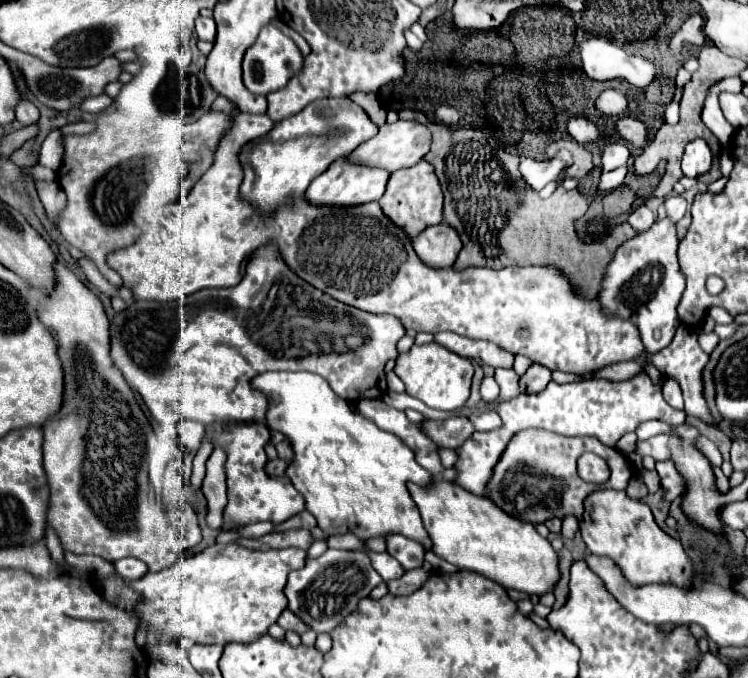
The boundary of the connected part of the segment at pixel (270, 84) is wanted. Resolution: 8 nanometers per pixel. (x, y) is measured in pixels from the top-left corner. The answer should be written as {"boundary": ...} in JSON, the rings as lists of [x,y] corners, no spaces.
{"boundary":[[[275,23],[261,27],[257,41],[245,51],[243,59],[243,83],[251,93],[267,95],[269,91],[277,91],[287,85],[287,81],[301,67],[303,57],[291,37],[287,37]]]}

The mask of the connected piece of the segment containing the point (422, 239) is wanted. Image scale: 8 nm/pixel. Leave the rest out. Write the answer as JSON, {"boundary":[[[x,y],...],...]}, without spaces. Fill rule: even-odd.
{"boundary":[[[439,223],[421,231],[413,239],[413,247],[423,263],[437,269],[437,267],[451,267],[463,243],[459,239],[459,233],[451,225]]]}

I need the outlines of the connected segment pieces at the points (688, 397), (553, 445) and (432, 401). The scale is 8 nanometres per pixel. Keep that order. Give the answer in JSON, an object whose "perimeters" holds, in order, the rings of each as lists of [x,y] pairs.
{"perimeters":[[[[680,324],[677,328],[675,336],[668,347],[651,355],[651,363],[663,373],[663,375],[671,375],[683,389],[683,399],[685,399],[685,413],[689,417],[697,417],[701,419],[707,427],[713,427],[717,431],[723,431],[719,421],[713,419],[711,409],[707,407],[707,401],[703,397],[703,369],[709,363],[709,355],[701,349],[697,343],[697,335],[691,333],[691,329],[687,330],[685,325]]],[[[539,429],[539,431],[521,431],[519,435],[515,435],[511,439],[511,443],[507,445],[507,449],[501,455],[499,463],[495,465],[495,473],[493,473],[491,481],[489,481],[489,493],[491,493],[489,499],[493,499],[509,515],[515,515],[515,517],[519,517],[523,521],[529,521],[529,523],[543,523],[543,521],[547,521],[551,517],[565,517],[567,513],[573,513],[573,515],[577,515],[577,519],[581,519],[581,515],[583,515],[583,499],[591,491],[599,489],[597,485],[591,485],[591,483],[583,481],[577,475],[577,457],[583,455],[585,451],[593,451],[599,457],[603,457],[605,463],[611,469],[611,477],[599,487],[603,487],[603,489],[625,489],[627,487],[627,481],[633,475],[633,467],[627,463],[627,459],[617,449],[605,447],[595,437],[573,437],[571,439],[571,437],[559,437],[555,433]]],[[[439,343],[429,345],[413,345],[407,353],[401,353],[395,363],[395,375],[405,383],[407,393],[411,397],[421,399],[431,409],[455,411],[461,409],[471,395],[471,379],[473,379],[473,361],[465,359]]]]}

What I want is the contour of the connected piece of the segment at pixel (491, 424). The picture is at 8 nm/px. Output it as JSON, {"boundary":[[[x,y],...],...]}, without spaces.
{"boundary":[[[495,411],[493,413],[483,413],[479,417],[473,417],[471,421],[473,421],[477,431],[493,431],[493,429],[501,427],[501,417]]]}

